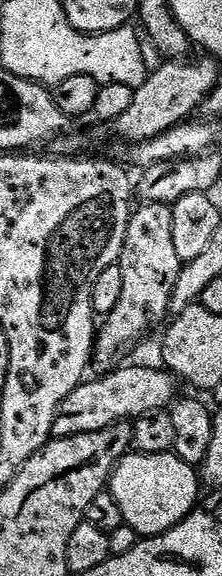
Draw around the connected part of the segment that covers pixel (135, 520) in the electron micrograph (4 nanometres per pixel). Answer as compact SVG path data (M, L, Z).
M129 451L121 457L120 462L116 465L116 469L112 473L112 480L108 482L107 492L112 493L114 499L117 500L118 507L122 510L124 524L134 527L137 538L143 539L162 535L178 523L182 523L182 519L189 517L201 500L200 489L202 490L202 482L197 470L182 459L178 459L175 453L146 455Z

